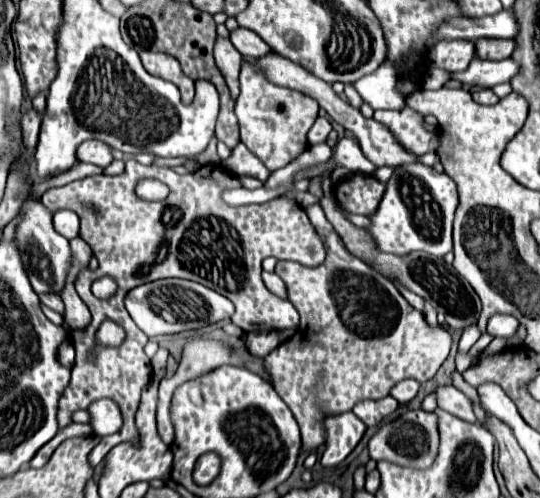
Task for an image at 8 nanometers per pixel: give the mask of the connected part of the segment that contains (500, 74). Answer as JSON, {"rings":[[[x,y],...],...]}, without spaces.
{"rings":[[[473,59],[469,69],[461,73],[451,73],[451,79],[459,79],[463,85],[477,85],[477,87],[493,87],[497,83],[511,81],[521,71],[519,63],[513,59],[503,61],[485,61]]]}

